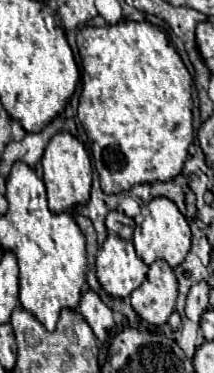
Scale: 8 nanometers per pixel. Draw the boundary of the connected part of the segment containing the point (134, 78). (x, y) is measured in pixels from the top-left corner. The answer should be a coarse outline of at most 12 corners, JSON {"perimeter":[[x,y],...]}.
{"perimeter":[[150,23],[82,27],[106,195],[180,175],[192,77]]}

